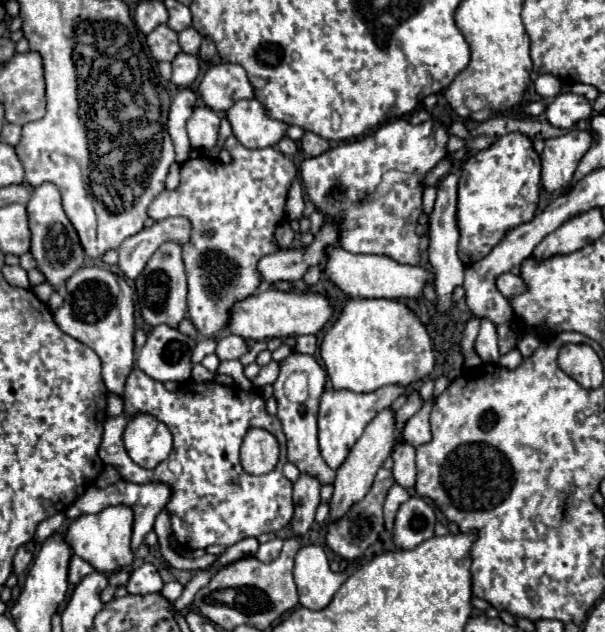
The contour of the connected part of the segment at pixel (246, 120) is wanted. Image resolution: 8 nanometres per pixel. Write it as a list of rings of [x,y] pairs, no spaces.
[[[256,98],[252,100],[240,100],[226,112],[234,136],[246,146],[246,148],[266,148],[276,146],[286,130],[288,124],[274,120],[268,116],[264,104]]]

